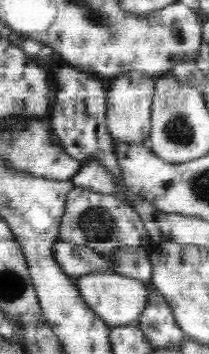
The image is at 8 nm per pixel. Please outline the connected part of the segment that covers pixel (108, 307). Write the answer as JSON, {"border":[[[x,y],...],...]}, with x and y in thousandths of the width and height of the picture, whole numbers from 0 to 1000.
{"border":[[[536,763],[440,768],[373,782],[373,822],[411,862],[526,924],[646,915],[708,859],[708,825],[722,816],[722,805],[699,794],[622,785]]]}

